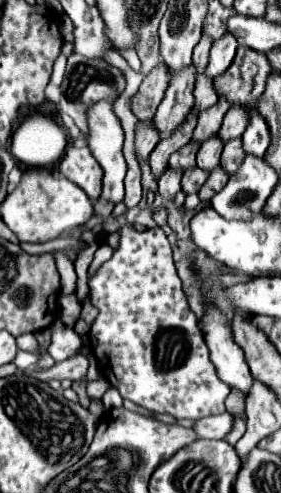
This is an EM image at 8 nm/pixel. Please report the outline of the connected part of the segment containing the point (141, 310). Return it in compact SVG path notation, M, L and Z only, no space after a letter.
M123 225L119 229L119 247L89 279L89 289L91 301L99 309L89 333L91 349L99 361L99 373L117 387L123 399L129 399L147 411L167 413L177 419L203 419L225 411L225 399L231 389L217 377L199 321L189 309L181 289L171 245L159 227L141 233L133 225Z

